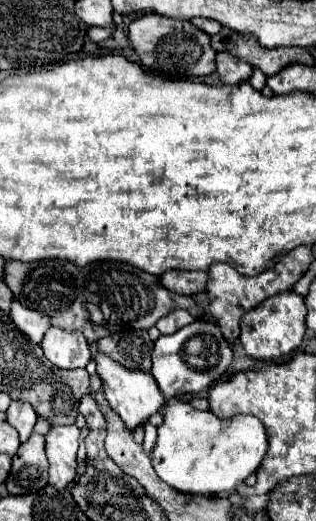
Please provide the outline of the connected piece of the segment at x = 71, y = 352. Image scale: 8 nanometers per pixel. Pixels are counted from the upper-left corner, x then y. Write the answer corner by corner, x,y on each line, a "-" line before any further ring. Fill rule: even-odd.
51,325
41,341
45,357
61,369
85,367
91,359
89,343
81,331
67,331

